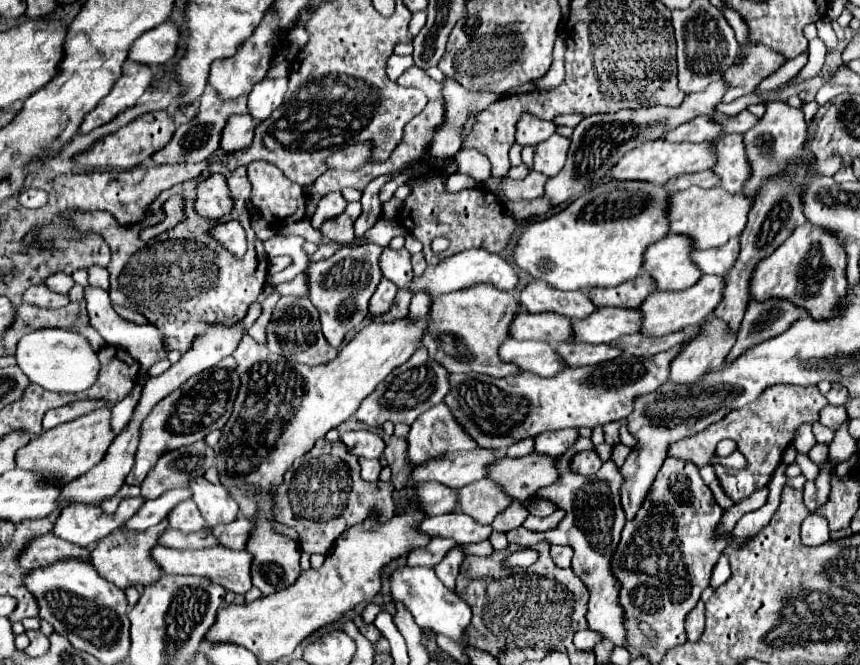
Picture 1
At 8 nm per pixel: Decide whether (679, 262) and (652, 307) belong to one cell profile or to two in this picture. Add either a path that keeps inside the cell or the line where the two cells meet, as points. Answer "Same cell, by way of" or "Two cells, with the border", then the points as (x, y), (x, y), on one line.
Two cells, with the border (658, 289), (662, 291), (686, 290), (687, 288), (691, 288), (691, 286), (697, 284), (697, 282), (699, 282), (699, 280), (704, 275)

